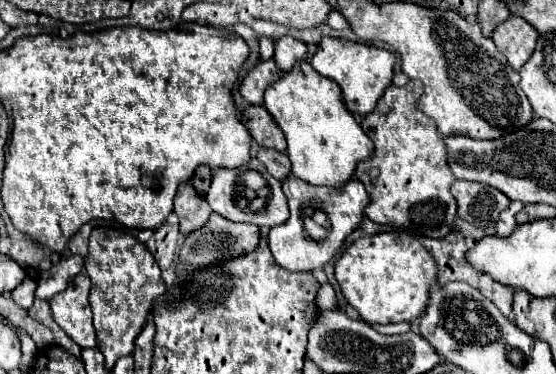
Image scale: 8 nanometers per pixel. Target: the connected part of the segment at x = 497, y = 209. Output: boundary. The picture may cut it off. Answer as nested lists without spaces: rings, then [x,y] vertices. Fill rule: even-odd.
[[[456,180],[450,192],[458,202],[458,216],[480,228],[486,228],[492,222],[496,224],[500,212],[510,204],[508,196],[478,182]]]

